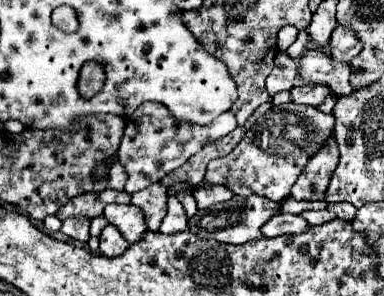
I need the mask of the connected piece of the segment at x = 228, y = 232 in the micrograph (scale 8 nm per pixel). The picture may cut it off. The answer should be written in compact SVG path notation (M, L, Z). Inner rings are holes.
M251 194L247 198L241 196L233 196L227 202L219 202L207 210L197 210L197 214L193 218L189 218L189 232L199 234L199 238L215 238L219 242L227 242L227 244L245 244L249 240L259 240L263 238L261 226L273 218L275 214L279 214L283 202L271 202L259 194Z

